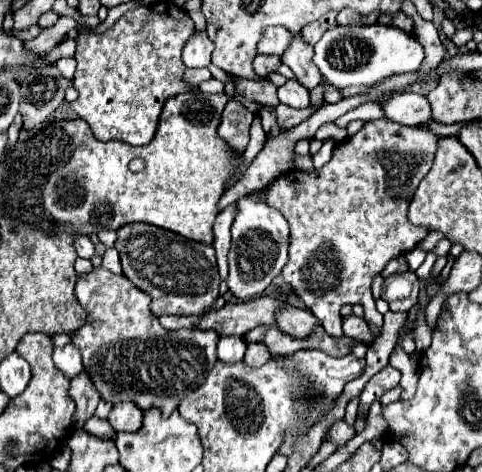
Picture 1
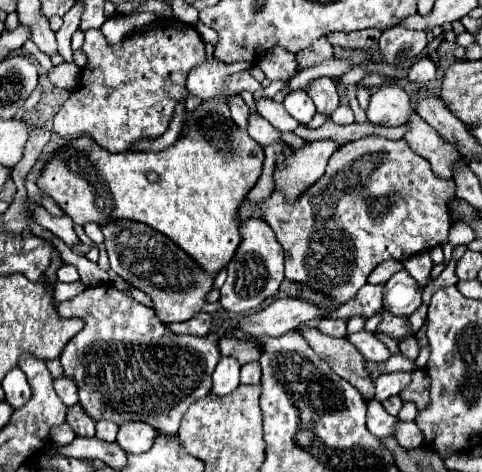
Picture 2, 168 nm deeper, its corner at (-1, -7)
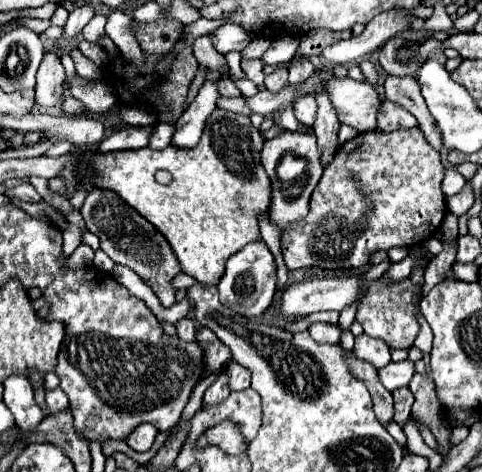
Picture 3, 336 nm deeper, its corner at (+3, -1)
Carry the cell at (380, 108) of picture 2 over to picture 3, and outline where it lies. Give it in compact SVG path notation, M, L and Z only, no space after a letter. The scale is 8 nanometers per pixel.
M329 78L325 92L335 106L341 124L349 124L359 132L375 130L381 98L371 84L355 82L351 78Z

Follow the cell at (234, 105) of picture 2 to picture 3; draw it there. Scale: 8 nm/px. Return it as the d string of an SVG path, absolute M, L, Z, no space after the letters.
M229 78L219 80L219 94L221 94L221 98L237 98L237 96L241 96L239 88Z

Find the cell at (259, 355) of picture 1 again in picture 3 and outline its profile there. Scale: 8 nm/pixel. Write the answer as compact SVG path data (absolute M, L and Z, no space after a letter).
M231 360L227 370L229 370L229 388L231 390L245 390L245 388L251 386L251 374L245 366Z

